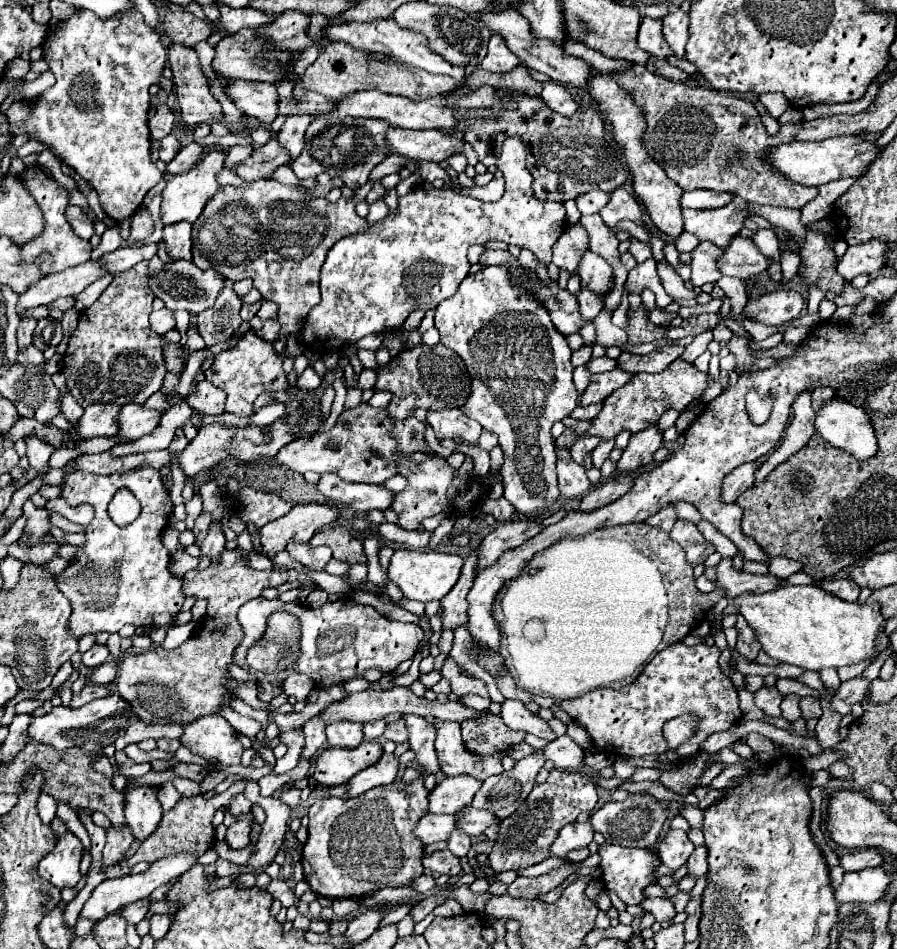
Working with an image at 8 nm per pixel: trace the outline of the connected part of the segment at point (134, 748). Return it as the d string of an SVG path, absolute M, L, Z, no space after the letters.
M129 744L124 749L124 752L129 758L138 763L141 762L151 763L154 760L170 761L173 757L172 753L166 753L159 749L155 749L149 752L142 751L137 744Z

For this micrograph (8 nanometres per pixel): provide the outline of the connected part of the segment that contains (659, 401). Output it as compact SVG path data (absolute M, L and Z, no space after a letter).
M676 359L660 373L636 373L626 385L616 389L604 401L600 415L592 421L592 427L588 429L586 435L596 435L604 441L614 439L624 429L630 433L642 431L644 427L648 427L648 423L656 423L660 415L668 409L676 409L676 411L688 409L692 403L696 403L702 397L704 389L708 387L708 375L700 373L694 365L692 371L680 371L680 367L688 367L688 365L690 363Z

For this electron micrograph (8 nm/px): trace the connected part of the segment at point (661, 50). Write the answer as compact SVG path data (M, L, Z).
M650 17L642 19L638 33L638 47L658 59L666 59L674 55L668 43L664 43L664 35L660 35L660 19L650 19Z

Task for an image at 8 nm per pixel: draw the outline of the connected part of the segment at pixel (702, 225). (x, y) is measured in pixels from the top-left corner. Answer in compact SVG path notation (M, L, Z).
M734 197L732 203L720 209L684 209L684 229L702 241L710 241L716 247L726 249L730 241L742 231L748 217L748 203L740 197Z

